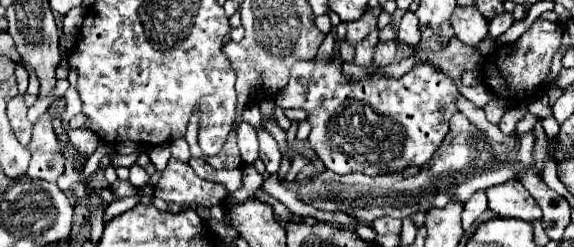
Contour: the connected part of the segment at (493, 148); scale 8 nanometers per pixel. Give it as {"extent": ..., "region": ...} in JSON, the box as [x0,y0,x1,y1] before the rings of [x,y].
{"extent":[299,113,541,223],"region":[[[455,113],[449,133],[435,153],[433,161],[423,167],[415,177],[403,177],[401,173],[367,177],[363,173],[337,175],[333,171],[321,171],[315,179],[309,179],[299,185],[299,197],[305,203],[313,203],[325,211],[345,211],[353,215],[357,223],[371,223],[377,217],[389,215],[397,219],[405,219],[417,211],[425,211],[431,207],[441,207],[449,203],[449,197],[457,197],[457,201],[467,201],[473,193],[485,191],[491,185],[499,185],[505,181],[517,179],[513,173],[513,161],[525,161],[525,165],[533,165],[533,171],[541,177],[541,171],[535,167],[535,133],[517,135],[519,145],[517,153],[509,153],[505,145],[495,145],[477,129],[463,113]]]}

